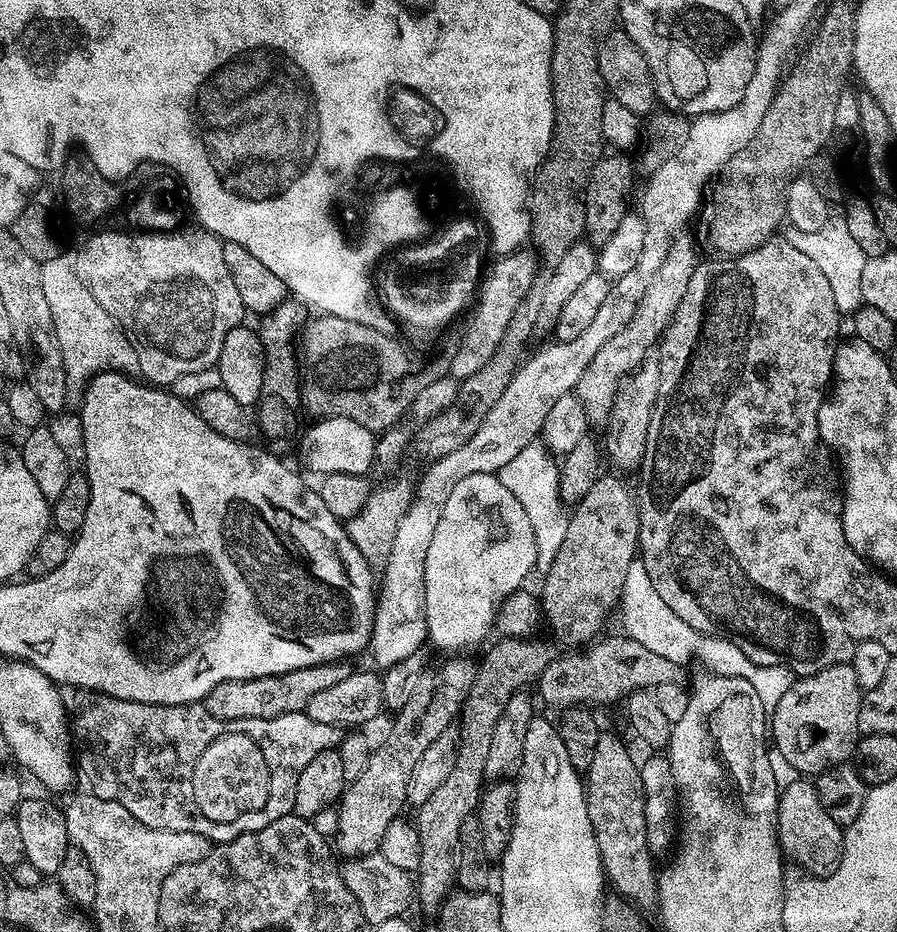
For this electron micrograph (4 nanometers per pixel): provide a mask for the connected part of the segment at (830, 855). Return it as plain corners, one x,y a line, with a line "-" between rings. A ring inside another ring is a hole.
797,778
783,785
782,791
778,796
776,805
776,839
780,842
780,851
785,861
793,860
804,872
809,872
812,876
827,878
832,871
840,865
840,853
842,851
842,836
838,831
838,825
826,810
818,802
818,794
811,783
808,784
804,778

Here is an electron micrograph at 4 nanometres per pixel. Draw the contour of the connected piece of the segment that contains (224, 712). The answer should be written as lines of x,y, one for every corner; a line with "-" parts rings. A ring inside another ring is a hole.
336,666
303,668
297,672
287,672
281,676
263,676
257,680
227,680
210,694
205,696
202,706
215,720
233,722
244,719
272,719
289,712
303,713
308,707
310,698
318,694
318,690
326,690
326,686
334,686
342,679
342,672

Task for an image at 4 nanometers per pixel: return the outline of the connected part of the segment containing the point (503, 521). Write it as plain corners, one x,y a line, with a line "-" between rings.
483,472
482,474
466,474
466,478
462,478
458,482
454,482
454,486
450,490
450,494
446,494
446,504
442,507
441,517
438,518
438,526
434,529
434,538
430,541
430,548
427,551
425,562
425,618
428,627
427,639
434,642
440,648
449,648
449,653
456,654
461,650
459,648
468,648
471,644
480,644
487,638
488,632
493,631
494,621
496,619
496,610
500,603
505,600
511,592
517,591
521,587
520,584
528,575
533,575
536,566
536,543
534,542
534,530
530,526
530,518
526,518
526,510
518,502
518,498
514,494
510,494
510,490
506,490
506,486
502,486
499,475
494,472

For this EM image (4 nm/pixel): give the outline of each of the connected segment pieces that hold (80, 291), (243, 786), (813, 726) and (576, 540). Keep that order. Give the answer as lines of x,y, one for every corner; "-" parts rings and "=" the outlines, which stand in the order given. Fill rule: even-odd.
59,254
52,260
41,263
40,281
44,301
50,306
52,331
60,328
60,336
55,339
55,343
60,348
59,359
67,369
69,381
87,381
107,370
128,378
139,373
138,358
130,342
124,337
124,331
116,327
110,314
106,314
102,306
98,306
94,294
90,294
90,290
84,285
73,257
71,260
65,254
=
224,732
211,741
203,754
197,757
195,771
190,777
192,795
197,811
210,821
226,823
234,821
244,813
262,809
270,796
270,774
267,759
257,744
246,734
=
851,663
835,664
811,676
793,679
778,706
770,712
770,740
772,732
775,751
780,752
798,774
819,774
851,761
861,739
858,730
861,695
=
601,475
594,486
590,486
590,494
575,505
573,512
576,513
568,516
566,538
562,538
562,546
558,546
550,570
543,573
544,585
538,591
543,619
546,622
548,619
549,626
564,636
568,644
587,645
601,635
608,600
615,601
619,597
626,570
631,560
638,556
638,512
633,501
632,504
628,501
623,486
615,480
617,477
612,476

